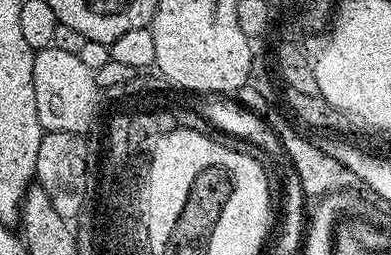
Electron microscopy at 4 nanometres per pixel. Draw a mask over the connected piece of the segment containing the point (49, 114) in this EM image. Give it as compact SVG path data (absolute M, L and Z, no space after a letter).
M57 48L38 50L33 59L33 99L37 99L37 119L49 133L90 134L91 124L99 113L101 90L97 87L95 70L81 63L78 53Z

